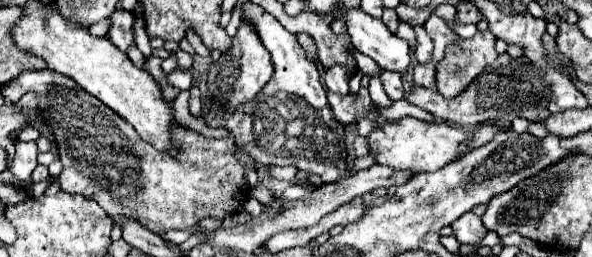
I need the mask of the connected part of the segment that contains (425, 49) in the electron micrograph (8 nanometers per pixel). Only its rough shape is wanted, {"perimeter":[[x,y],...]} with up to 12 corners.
{"perimeter":[[414,29],[418,47],[416,63],[426,63],[433,52],[433,42],[425,29]]}

